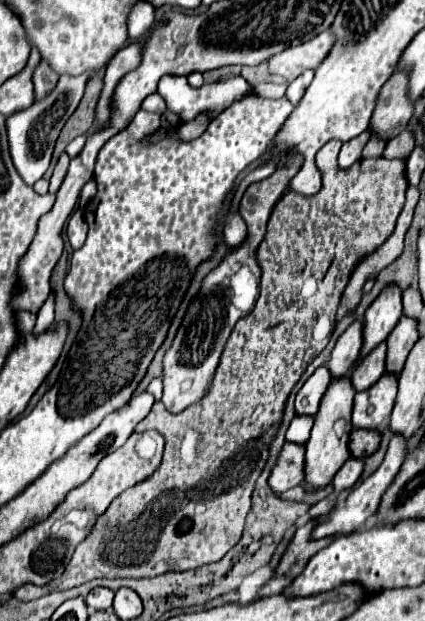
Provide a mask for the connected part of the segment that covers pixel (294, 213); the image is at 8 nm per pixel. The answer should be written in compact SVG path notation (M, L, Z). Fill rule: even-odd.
M330 140L318 152L316 164L322 172L322 188L314 196L302 196L288 190L272 210L266 238L258 248L258 262L262 266L260 296L254 310L236 322L206 396L190 404L180 414L170 414L161 401L156 401L148 416L136 426L135 432L157 430L164 434L166 446L158 470L144 482L128 488L128 492L122 492L96 520L90 536L78 544L62 580L54 580L48 586L20 586L16 590L16 598L36 600L46 592L80 586L94 578L144 578L160 576L164 572L194 570L222 560L222 556L238 544L250 510L250 494L266 464L272 438L282 420L286 398L304 374L306 366L326 348L334 330L340 296L354 268L362 258L374 254L376 248L390 238L396 218L404 206L404 192L408 188L404 160L386 160L380 156L340 168L336 160L338 152L338 140ZM362 164L374 164L376 170L362 170ZM184 518L192 520L192 528L180 532L178 524Z

